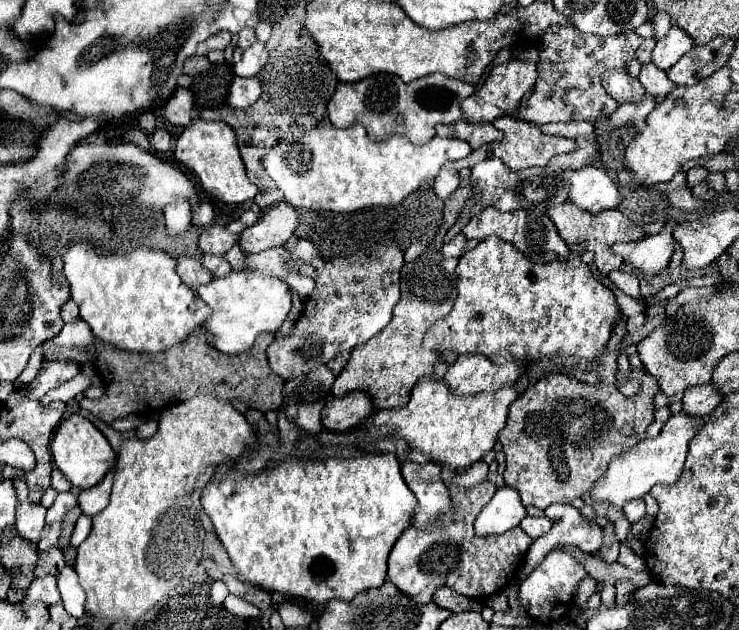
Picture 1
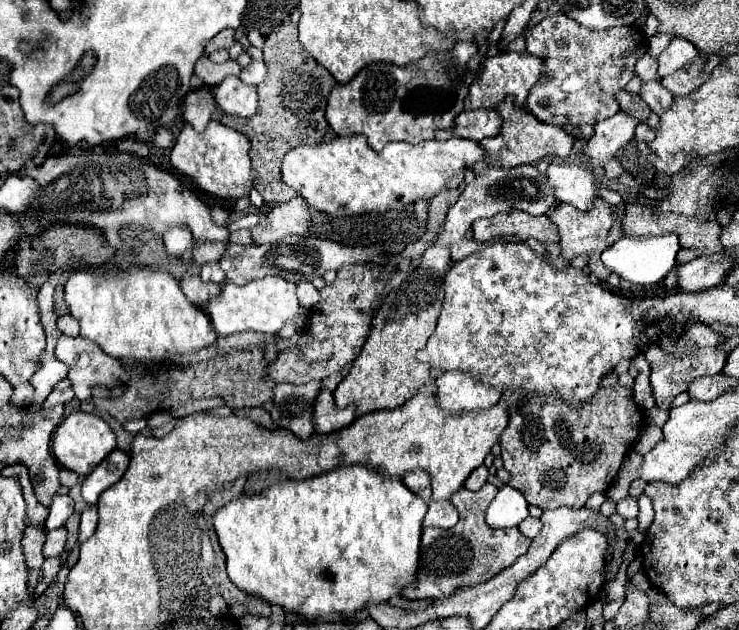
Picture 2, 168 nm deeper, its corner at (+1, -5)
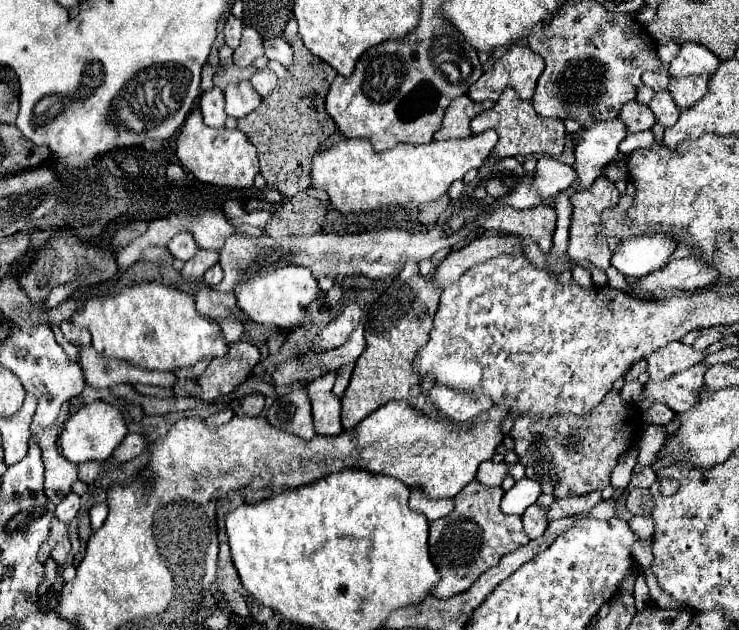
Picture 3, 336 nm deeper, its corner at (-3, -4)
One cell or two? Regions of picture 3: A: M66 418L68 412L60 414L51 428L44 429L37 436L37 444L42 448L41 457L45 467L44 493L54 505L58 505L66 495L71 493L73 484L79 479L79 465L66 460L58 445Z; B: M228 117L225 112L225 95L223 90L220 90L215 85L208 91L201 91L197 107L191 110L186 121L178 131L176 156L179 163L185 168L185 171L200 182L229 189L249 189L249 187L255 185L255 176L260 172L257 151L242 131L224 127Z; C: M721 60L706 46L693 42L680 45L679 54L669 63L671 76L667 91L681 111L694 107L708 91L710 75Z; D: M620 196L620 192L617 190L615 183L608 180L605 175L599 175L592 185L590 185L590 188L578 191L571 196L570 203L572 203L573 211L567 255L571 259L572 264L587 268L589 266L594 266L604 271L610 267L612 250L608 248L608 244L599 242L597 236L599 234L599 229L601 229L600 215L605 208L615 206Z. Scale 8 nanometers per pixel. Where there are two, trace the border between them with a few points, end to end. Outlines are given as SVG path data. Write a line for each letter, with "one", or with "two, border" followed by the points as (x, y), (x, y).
A: one
B: two, border (198, 107), (202, 120), (207, 125), (214, 128), (223, 127)
C: two, border (709, 75), (688, 75), (681, 78), (671, 78)
D: one

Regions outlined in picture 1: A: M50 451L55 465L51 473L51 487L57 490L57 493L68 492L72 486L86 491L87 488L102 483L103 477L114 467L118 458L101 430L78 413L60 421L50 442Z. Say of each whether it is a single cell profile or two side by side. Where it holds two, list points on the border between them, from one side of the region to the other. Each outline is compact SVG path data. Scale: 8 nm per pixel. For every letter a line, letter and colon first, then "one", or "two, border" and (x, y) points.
A: two, border (55, 465), (63, 475), (72, 485)

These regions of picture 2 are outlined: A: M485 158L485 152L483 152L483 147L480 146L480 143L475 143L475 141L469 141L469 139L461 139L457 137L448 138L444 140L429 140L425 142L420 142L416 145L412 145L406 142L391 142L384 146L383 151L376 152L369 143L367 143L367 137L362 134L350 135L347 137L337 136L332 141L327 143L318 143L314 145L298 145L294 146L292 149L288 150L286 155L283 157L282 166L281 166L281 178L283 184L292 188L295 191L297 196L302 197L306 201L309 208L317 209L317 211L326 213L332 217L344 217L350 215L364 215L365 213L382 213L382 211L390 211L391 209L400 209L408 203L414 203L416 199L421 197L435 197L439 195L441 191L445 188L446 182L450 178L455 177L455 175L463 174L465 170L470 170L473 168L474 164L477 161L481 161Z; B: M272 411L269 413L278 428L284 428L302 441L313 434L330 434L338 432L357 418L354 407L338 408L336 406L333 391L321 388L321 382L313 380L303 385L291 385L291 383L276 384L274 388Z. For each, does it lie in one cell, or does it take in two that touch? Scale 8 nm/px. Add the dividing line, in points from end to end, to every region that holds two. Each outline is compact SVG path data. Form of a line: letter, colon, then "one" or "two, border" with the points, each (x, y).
A: one
B: two, border (321, 388), (317, 394), (312, 411), (312, 424), (315, 433)

